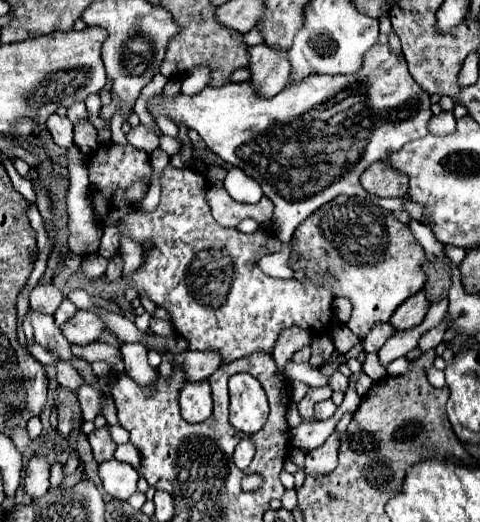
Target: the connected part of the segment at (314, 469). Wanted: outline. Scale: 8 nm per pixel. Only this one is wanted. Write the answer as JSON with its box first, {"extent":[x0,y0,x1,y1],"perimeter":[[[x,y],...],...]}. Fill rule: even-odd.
{"extent":[303,433,339,479],"perimeter":[[[333,433],[319,449],[307,453],[305,467],[303,467],[305,475],[319,479],[331,473],[337,467],[337,451],[339,451],[339,441],[337,441],[337,435]]]}

